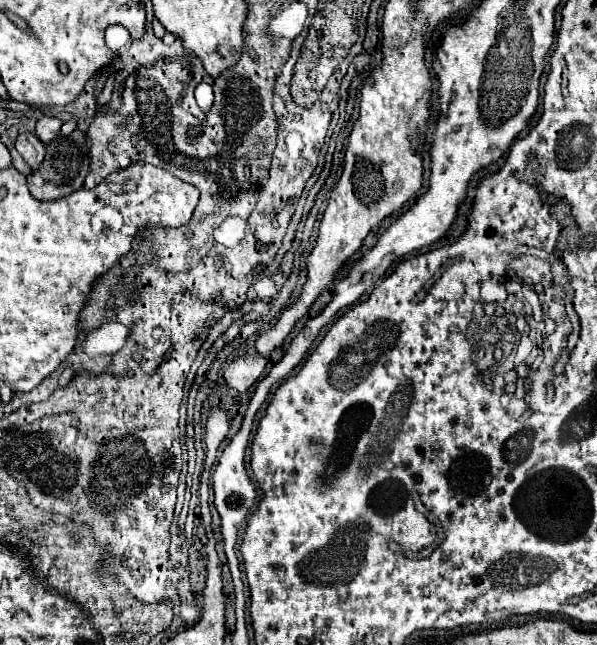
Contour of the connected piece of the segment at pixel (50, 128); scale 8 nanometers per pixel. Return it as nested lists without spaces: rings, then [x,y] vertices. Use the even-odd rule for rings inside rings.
[[[43,116],[37,120],[37,128],[35,128],[35,134],[37,138],[43,142],[43,144],[49,144],[61,130],[61,120],[59,118],[51,118],[51,116]]]

